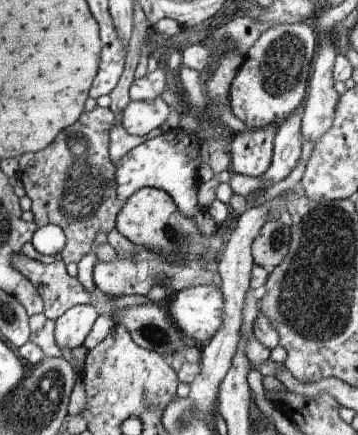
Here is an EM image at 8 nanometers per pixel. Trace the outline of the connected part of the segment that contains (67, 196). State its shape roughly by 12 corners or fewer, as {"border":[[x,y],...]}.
{"border":[[97,106],[19,159],[38,227],[79,263],[116,228],[115,115]]}

